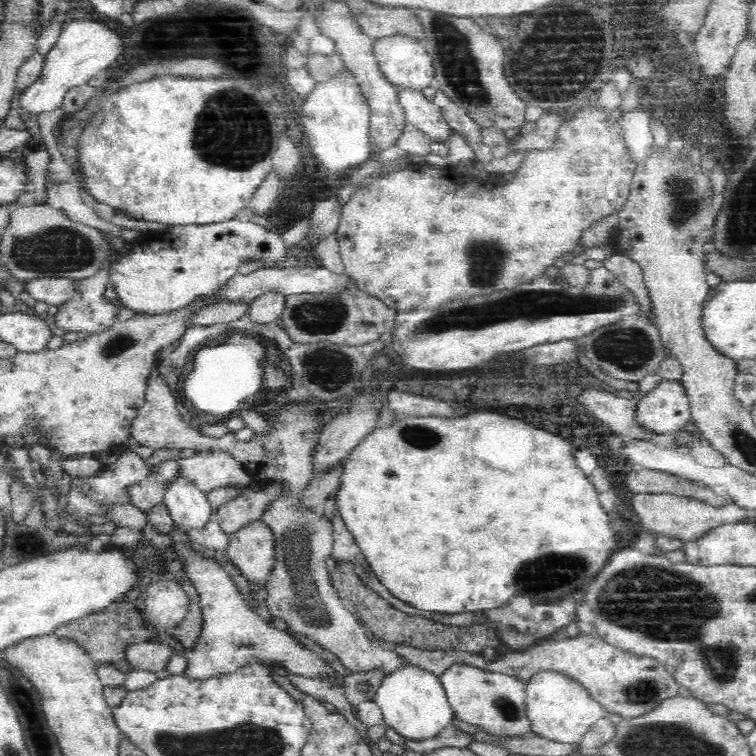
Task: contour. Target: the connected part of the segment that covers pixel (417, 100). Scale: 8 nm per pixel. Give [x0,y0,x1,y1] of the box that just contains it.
[398,91,454,142]

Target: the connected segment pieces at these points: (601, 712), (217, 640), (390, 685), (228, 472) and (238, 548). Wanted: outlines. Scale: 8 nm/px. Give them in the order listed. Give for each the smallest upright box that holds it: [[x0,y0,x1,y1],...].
[[526,669,608,743],[166,523,346,692],[373,663,454,740],[180,451,251,492],[226,519,274,583]]

